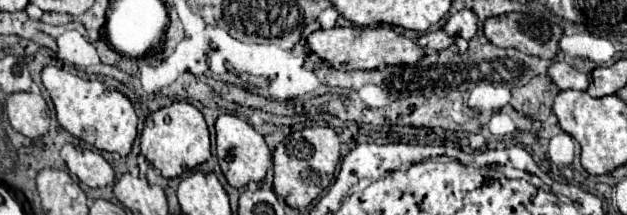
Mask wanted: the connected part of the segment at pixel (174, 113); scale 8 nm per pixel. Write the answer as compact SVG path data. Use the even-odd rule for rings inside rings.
M180 101L164 109L158 109L144 123L140 147L142 155L162 173L162 177L166 179L180 177L184 171L202 165L210 157L210 137L204 115L190 103L180 103Z

